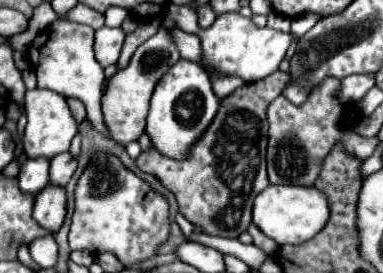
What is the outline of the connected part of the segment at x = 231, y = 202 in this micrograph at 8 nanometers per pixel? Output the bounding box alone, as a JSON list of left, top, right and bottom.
[137,70,289,236]

